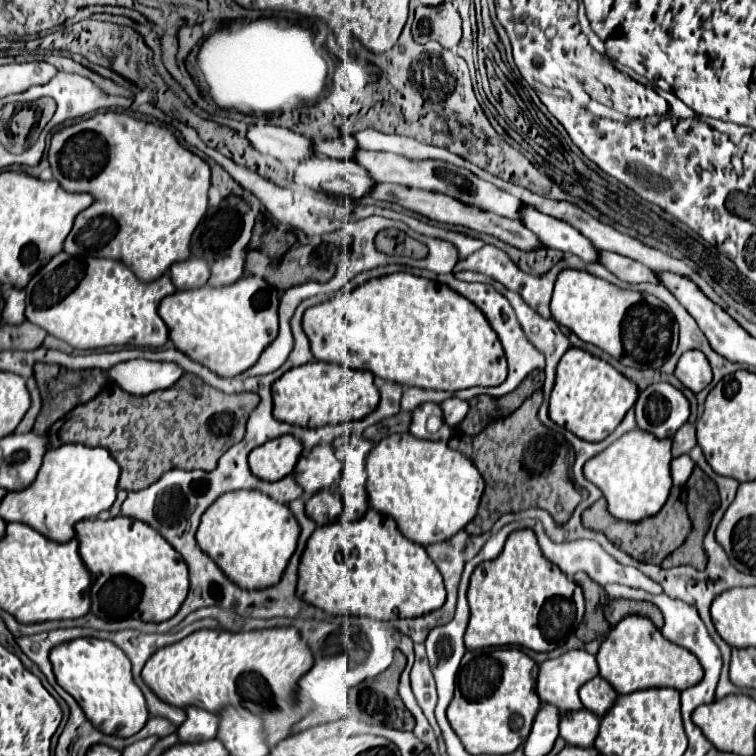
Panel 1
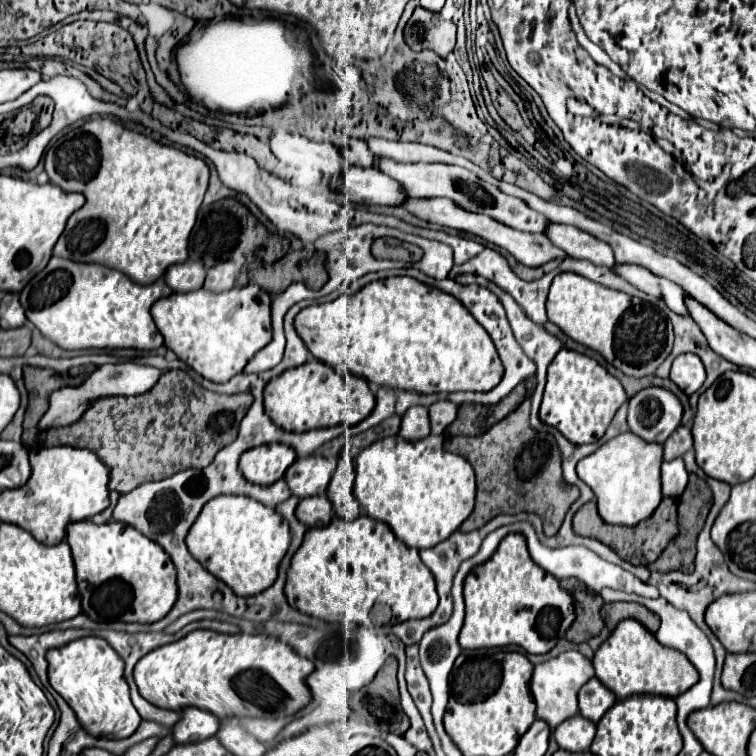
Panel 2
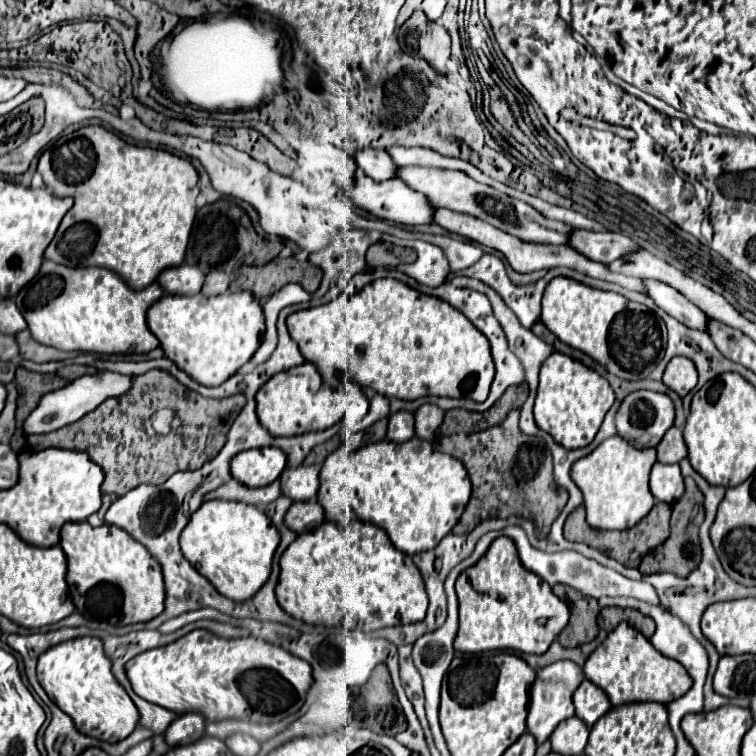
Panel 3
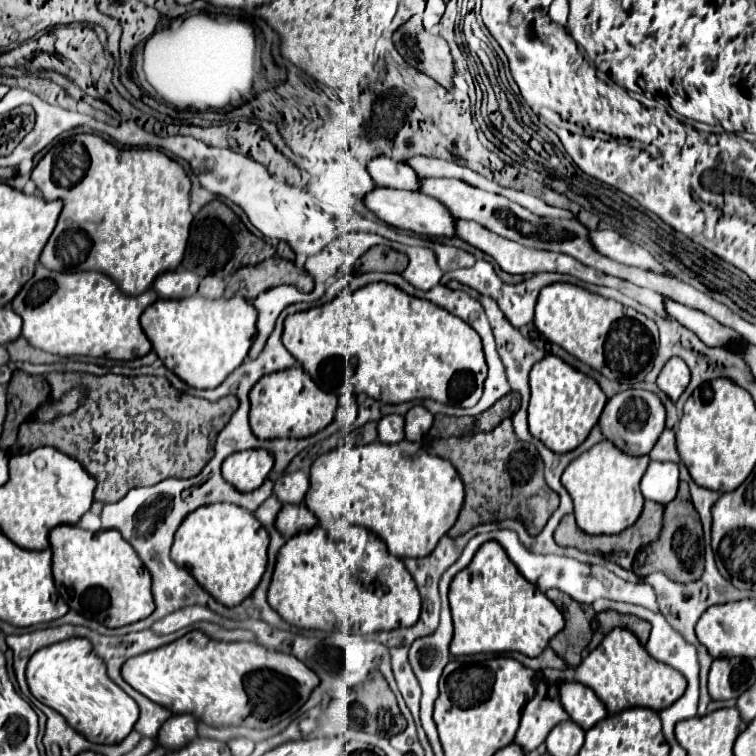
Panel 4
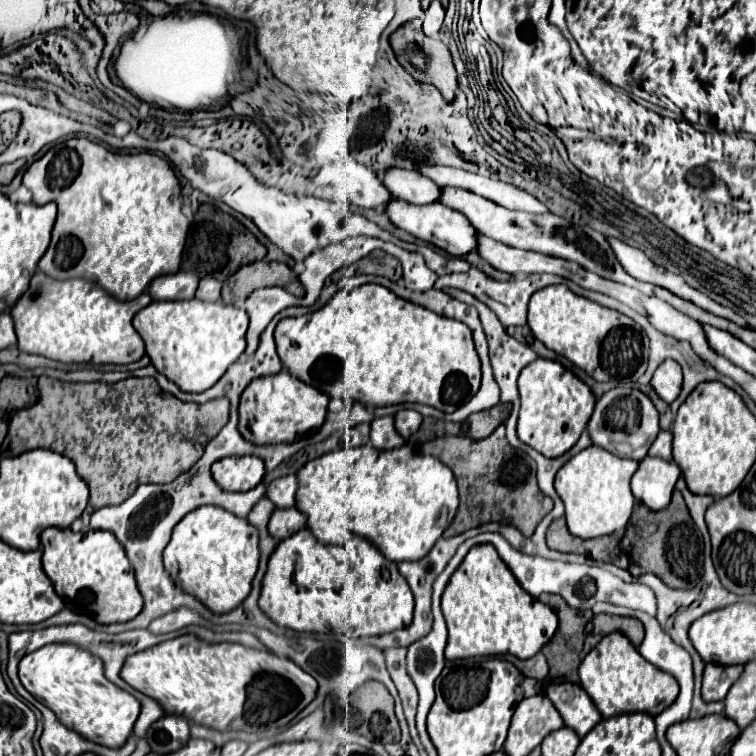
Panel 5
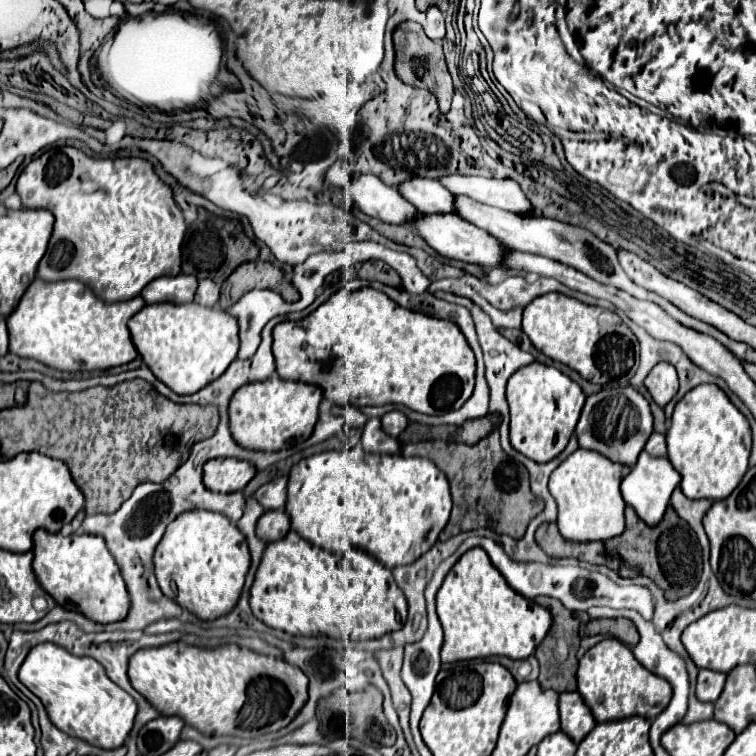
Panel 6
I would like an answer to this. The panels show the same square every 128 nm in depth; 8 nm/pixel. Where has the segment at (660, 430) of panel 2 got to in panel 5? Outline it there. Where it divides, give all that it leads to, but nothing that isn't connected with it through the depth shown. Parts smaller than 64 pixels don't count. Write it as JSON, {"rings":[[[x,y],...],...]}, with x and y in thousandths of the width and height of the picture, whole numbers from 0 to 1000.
{"rings":[[[810,513],[796,526],[791,526],[786,548],[778,558],[778,571],[788,590],[810,598],[812,603],[849,608],[862,590],[862,582],[868,582],[873,571],[870,542],[862,529],[844,513],[833,516],[833,521],[831,513]]]}

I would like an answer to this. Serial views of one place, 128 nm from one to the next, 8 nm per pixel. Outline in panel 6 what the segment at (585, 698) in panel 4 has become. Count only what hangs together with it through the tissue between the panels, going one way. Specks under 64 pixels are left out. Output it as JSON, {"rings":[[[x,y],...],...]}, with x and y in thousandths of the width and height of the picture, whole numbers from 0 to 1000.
{"rings":[[[765,915],[741,918],[741,955],[743,955],[743,966],[759,981],[767,981],[788,960],[780,937],[770,929],[770,921]]]}

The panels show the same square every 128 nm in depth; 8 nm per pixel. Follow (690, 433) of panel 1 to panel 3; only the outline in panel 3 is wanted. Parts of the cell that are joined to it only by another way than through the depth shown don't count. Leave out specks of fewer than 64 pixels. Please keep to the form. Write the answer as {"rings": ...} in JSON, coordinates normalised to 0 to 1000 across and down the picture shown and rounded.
{"rings":[[[886,566],[878,574],[878,582],[868,590],[870,595],[870,611],[876,614],[894,614],[910,601],[910,590],[905,585],[899,566]]]}

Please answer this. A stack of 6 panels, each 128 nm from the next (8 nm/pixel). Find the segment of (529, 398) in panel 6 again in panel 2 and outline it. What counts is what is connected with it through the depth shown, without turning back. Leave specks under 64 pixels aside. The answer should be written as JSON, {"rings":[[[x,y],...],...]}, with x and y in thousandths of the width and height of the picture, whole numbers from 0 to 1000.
{"rings":[[[743,460],[725,487],[725,505],[714,537],[714,553],[738,566],[754,585],[778,587],[799,577],[817,540],[831,532],[831,521],[817,500],[812,500],[788,476]]]}

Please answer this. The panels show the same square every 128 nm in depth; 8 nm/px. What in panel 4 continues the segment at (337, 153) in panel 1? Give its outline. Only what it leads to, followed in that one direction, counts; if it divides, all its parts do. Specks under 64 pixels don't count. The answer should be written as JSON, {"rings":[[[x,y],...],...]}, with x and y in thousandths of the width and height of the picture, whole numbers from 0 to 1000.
{"rings":[[[513,206],[492,209],[484,222],[497,246],[532,249],[532,251],[553,251],[553,246],[556,246],[556,235],[540,217],[524,214]]]}

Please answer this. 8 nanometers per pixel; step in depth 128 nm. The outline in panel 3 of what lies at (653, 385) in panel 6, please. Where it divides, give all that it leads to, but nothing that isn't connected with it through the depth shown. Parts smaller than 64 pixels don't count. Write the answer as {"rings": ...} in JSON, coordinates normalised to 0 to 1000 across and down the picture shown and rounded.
{"rings":[[[897,471],[897,474],[889,474],[884,479],[876,505],[884,513],[889,513],[892,519],[897,519],[899,524],[907,524],[923,505],[923,489],[921,489],[915,476]]]}

